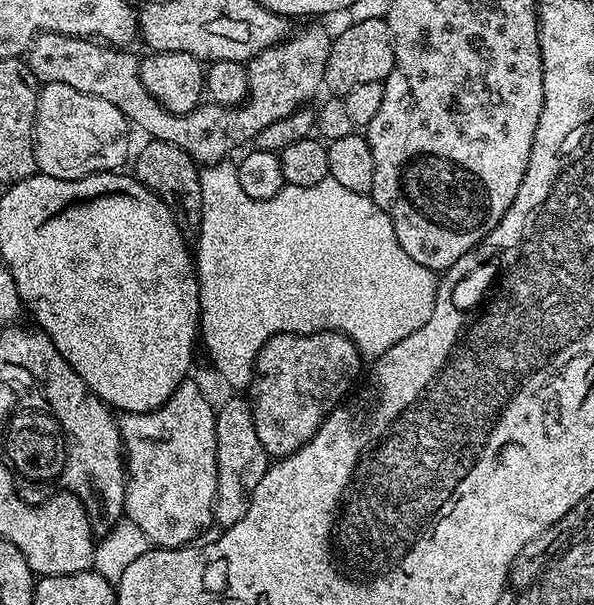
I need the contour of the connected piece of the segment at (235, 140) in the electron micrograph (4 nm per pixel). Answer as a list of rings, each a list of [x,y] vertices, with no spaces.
[[[323,25],[306,27],[297,38],[289,36],[277,46],[266,48],[248,59],[250,93],[241,105],[201,104],[185,114],[170,112],[150,96],[146,84],[142,84],[140,58],[128,54],[132,52],[127,49],[106,46],[90,38],[43,33],[29,46],[26,61],[37,83],[70,84],[70,88],[78,88],[78,92],[110,100],[133,127],[141,126],[149,139],[174,144],[201,167],[206,167],[225,161],[232,156],[228,154],[235,152],[236,146],[247,147],[255,140],[262,128],[313,101],[311,98],[324,86],[324,65],[330,56],[332,39]]]

